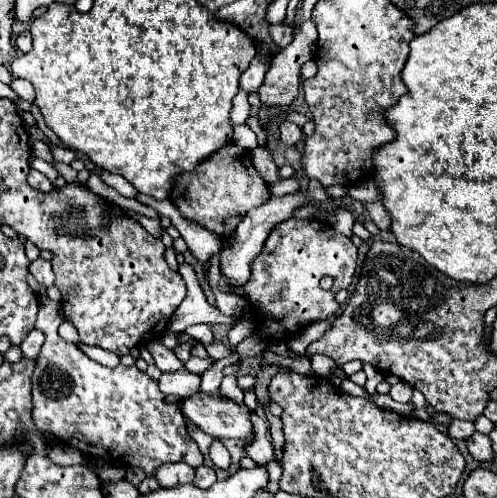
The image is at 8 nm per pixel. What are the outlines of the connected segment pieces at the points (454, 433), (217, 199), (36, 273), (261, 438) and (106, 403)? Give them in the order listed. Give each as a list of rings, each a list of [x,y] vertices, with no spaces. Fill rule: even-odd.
[[[455,419],[449,425],[449,437],[451,439],[463,439],[463,441],[467,441],[473,433],[475,433],[475,423],[471,423],[471,421],[459,421],[459,419]]]
[[[229,141],[225,147],[201,161],[193,171],[177,175],[169,197],[185,219],[213,231],[221,239],[229,239],[235,235],[237,223],[249,209],[271,199],[271,189],[253,167],[251,151]]]
[[[41,257],[29,265],[29,272],[39,281],[39,283],[41,283],[41,285],[45,285],[45,287],[51,287],[53,281],[55,281],[51,263]]]
[[[265,421],[259,423],[259,425],[255,425],[255,435],[257,435],[257,439],[245,448],[248,457],[253,457],[259,465],[265,465],[267,459],[273,459],[271,441],[269,441],[269,437],[267,436],[268,431],[268,425]]]
[[[43,303],[37,313],[35,329],[45,335],[43,349],[37,357],[37,367],[33,371],[33,423],[41,433],[49,433],[55,439],[61,439],[65,445],[79,449],[83,455],[101,459],[105,463],[121,463],[131,469],[141,469],[147,477],[155,477],[155,471],[165,463],[189,463],[199,467],[203,455],[197,443],[187,431],[185,417],[177,403],[167,403],[165,395],[159,389],[159,383],[137,367],[105,367],[89,359],[75,343],[69,343],[59,337],[57,329],[63,323],[59,303]]]

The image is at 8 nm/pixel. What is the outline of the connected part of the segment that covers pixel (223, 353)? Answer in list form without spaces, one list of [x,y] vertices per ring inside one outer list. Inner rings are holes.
[[[215,341],[213,345],[207,347],[207,353],[209,353],[211,359],[223,359],[223,357],[231,357],[233,355],[233,349],[227,347],[227,345],[223,345],[223,343],[217,343]]]

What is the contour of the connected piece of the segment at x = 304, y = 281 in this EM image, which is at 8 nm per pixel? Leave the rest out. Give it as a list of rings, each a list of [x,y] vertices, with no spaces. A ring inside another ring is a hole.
[[[291,217],[279,223],[265,241],[265,249],[251,265],[251,279],[239,291],[256,308],[258,325],[268,341],[286,339],[307,323],[321,321],[337,313],[335,293],[349,287],[355,275],[357,247],[345,235],[339,235],[329,223],[317,219]],[[331,275],[335,279],[329,291],[319,287],[319,279]]]

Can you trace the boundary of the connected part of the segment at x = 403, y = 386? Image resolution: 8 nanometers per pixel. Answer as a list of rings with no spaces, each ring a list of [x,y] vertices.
[[[399,381],[397,385],[393,385],[393,387],[391,387],[389,395],[391,395],[395,401],[399,401],[399,403],[407,403],[407,401],[411,401],[413,387],[411,387],[409,383],[405,383],[405,381]]]

